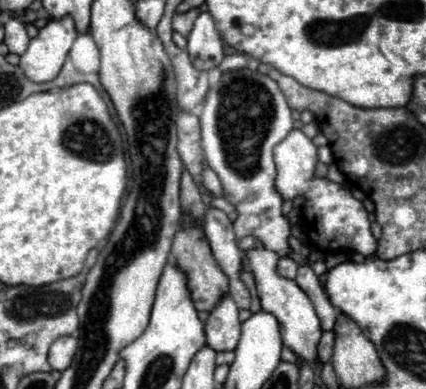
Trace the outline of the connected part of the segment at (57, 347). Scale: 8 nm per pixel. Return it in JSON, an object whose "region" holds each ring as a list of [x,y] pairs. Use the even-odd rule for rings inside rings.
{"region":[[[75,336],[57,338],[49,348],[49,364],[51,364],[51,368],[63,372],[71,364],[71,358],[75,356],[75,350],[77,350],[77,338]]]}

